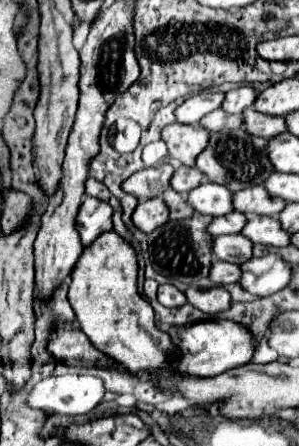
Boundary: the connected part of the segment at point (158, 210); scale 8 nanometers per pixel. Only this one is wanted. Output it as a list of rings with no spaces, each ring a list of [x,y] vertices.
[[[160,197],[140,201],[138,207],[132,213],[132,223],[142,231],[142,233],[152,233],[160,225],[168,221],[168,209],[166,203]]]

